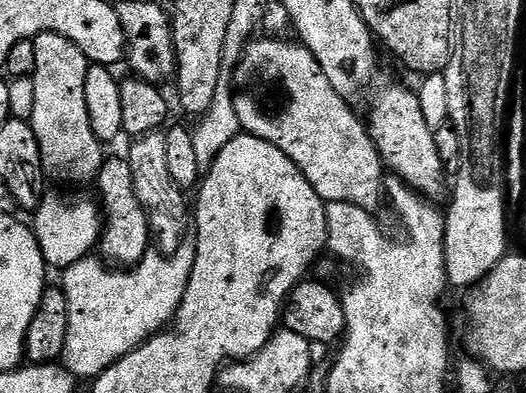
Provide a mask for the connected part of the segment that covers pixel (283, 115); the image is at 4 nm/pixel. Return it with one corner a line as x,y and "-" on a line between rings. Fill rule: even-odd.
292,39
260,40
244,49
243,64
249,67
251,75
270,76
275,83
282,84
289,101
278,116
268,116
257,105
255,97
234,95
235,112
239,114
242,129
248,135
271,142
271,146
283,150
283,154
299,166
322,200
330,204
347,202
360,208
376,209
376,204
383,200
383,181
387,172
362,117
360,120
349,109
350,101
343,99
335,86
327,82
323,66
315,62
304,44

